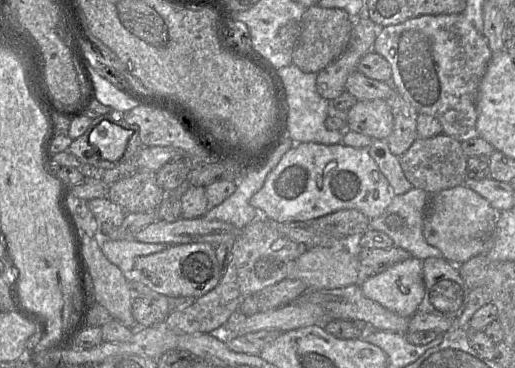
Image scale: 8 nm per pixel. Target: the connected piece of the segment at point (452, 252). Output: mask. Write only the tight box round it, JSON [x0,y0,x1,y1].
[423,186,499,264]

